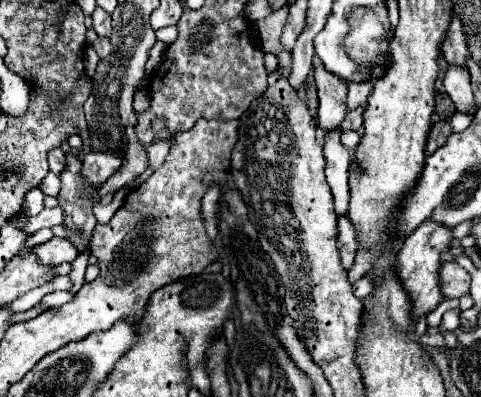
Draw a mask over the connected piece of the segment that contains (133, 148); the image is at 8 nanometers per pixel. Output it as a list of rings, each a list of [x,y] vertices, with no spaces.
[[[129,128],[125,134],[127,134],[127,138],[129,138],[129,144],[127,144],[127,162],[129,162],[129,164],[123,164],[123,168],[119,168],[119,172],[115,172],[115,174],[99,188],[99,196],[121,190],[121,188],[127,186],[133,178],[137,178],[137,176],[145,170],[145,166],[147,166],[147,152],[145,152],[145,148],[141,148],[141,144],[139,144],[139,140],[137,140],[137,136],[135,136],[135,130]]]

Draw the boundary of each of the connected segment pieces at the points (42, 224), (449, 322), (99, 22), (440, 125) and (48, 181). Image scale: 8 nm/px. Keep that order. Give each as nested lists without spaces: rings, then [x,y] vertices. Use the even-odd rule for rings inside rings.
[[[55,206],[55,208],[43,208],[37,216],[27,218],[27,226],[23,230],[27,234],[33,234],[33,232],[37,232],[41,228],[53,228],[57,224],[63,224],[63,220],[65,220],[65,214],[61,212],[59,206]]]
[[[451,310],[451,312],[445,312],[441,324],[439,324],[439,334],[445,334],[445,332],[455,332],[459,328],[459,310]]]
[[[97,8],[93,12],[93,28],[97,32],[99,38],[111,38],[111,32],[113,32],[113,26],[111,26],[111,14]]]
[[[437,122],[437,124],[433,124],[433,128],[431,128],[431,132],[429,132],[429,140],[427,140],[427,154],[433,154],[437,148],[441,148],[441,146],[445,146],[447,144],[447,138],[451,136],[451,126],[449,126],[449,122]]]
[[[49,170],[49,172],[47,172],[47,176],[45,176],[45,180],[41,180],[39,188],[41,188],[41,192],[43,192],[43,194],[57,196],[57,194],[59,194],[59,176],[57,176],[57,174],[53,174],[53,172]]]

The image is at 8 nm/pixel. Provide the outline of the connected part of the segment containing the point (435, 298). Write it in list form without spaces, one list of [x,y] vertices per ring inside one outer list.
[[[425,220],[413,234],[409,234],[397,254],[397,276],[401,278],[405,290],[411,294],[413,300],[413,316],[427,314],[435,310],[435,306],[443,300],[441,286],[439,286],[439,270],[441,270],[441,252],[451,250],[453,228],[445,224],[437,224],[435,220]]]

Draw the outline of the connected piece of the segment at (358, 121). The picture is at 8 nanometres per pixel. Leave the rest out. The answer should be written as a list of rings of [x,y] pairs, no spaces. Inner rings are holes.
[[[359,106],[347,114],[343,124],[341,125],[342,130],[354,130],[359,131],[363,126],[363,113],[365,108]]]

